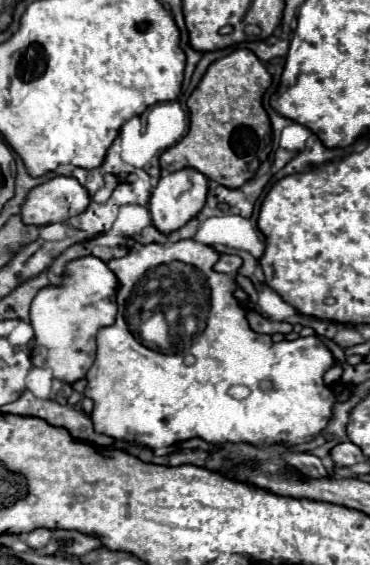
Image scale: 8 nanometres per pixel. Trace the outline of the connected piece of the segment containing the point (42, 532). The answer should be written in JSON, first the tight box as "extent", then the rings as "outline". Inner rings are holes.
{"extent":[23,529,51,549],"outline":[[[35,529],[35,531],[27,533],[23,539],[25,539],[25,543],[27,543],[31,549],[41,549],[41,547],[45,547],[45,545],[49,543],[51,531],[49,531],[49,529]]]}

